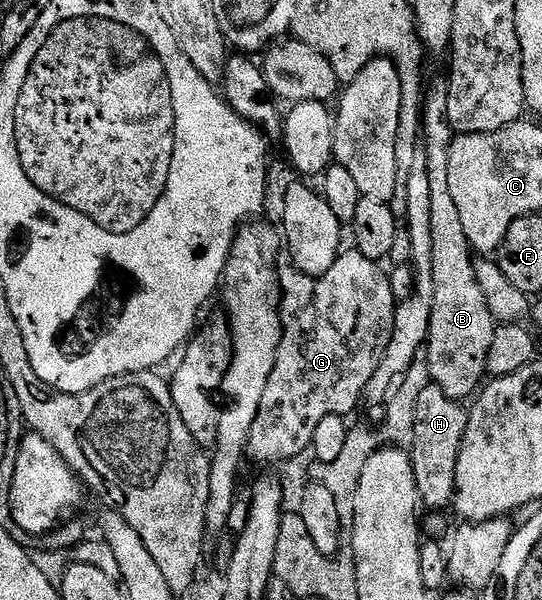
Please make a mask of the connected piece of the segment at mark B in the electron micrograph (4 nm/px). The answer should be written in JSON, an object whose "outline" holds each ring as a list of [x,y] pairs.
{"outline":[[[442,79],[428,88],[425,89],[426,101],[423,102],[422,108],[420,107],[422,121],[420,144],[423,149],[426,147],[424,155],[428,183],[431,186],[434,301],[430,319],[430,339],[426,342],[424,354],[428,358],[428,370],[435,386],[444,390],[448,398],[466,402],[483,387],[487,379],[488,346],[492,346],[496,321],[488,310],[488,302],[484,302],[484,292],[480,290],[480,282],[476,282],[475,259],[472,257],[468,234],[464,234],[460,210],[452,199],[452,189],[448,183],[448,165],[452,155],[452,142],[456,135],[454,128],[448,122],[450,86],[445,79]]]}

